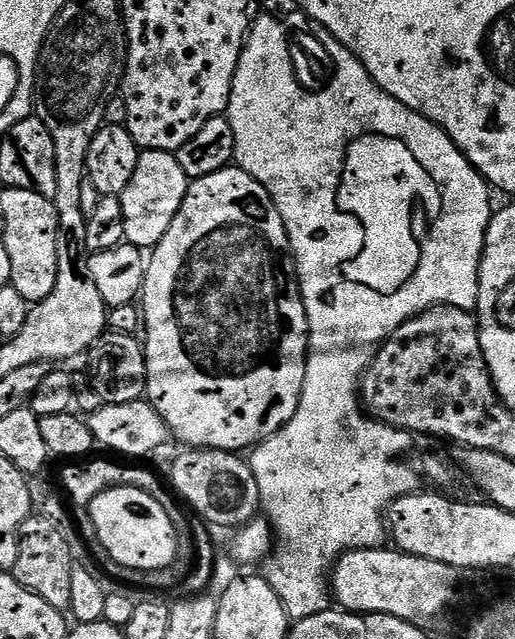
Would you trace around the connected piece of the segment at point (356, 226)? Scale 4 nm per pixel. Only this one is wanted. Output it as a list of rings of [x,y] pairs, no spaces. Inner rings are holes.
[[[275,16],[261,18],[263,19],[260,22],[259,19],[252,21],[250,31],[244,41],[237,72],[233,76],[225,117],[227,123],[233,128],[234,165],[249,172],[249,176],[253,176],[253,180],[257,180],[257,184],[265,188],[277,212],[281,212],[281,220],[285,224],[287,233],[289,254],[290,257],[295,257],[293,274],[297,279],[299,295],[303,298],[307,313],[307,363],[297,412],[282,428],[273,432],[273,436],[258,443],[249,454],[251,471],[257,480],[259,489],[259,504],[266,521],[271,523],[274,537],[278,542],[266,561],[262,563],[261,574],[267,579],[273,592],[277,592],[288,619],[292,623],[297,623],[309,616],[317,616],[321,612],[332,609],[333,591],[328,574],[333,564],[339,561],[341,555],[347,554],[350,550],[380,549],[389,538],[385,521],[388,508],[401,496],[416,493],[420,489],[420,471],[416,467],[414,470],[407,462],[399,462],[399,457],[411,446],[412,435],[406,430],[398,430],[396,426],[390,426],[368,416],[358,395],[359,384],[364,372],[367,371],[367,365],[375,358],[375,351],[391,337],[394,330],[401,328],[403,322],[408,322],[424,310],[430,310],[432,306],[452,306],[458,310],[469,311],[474,311],[478,307],[479,265],[493,213],[493,205],[491,206],[493,190],[487,179],[476,170],[473,163],[459,151],[455,141],[436,122],[431,122],[425,116],[401,104],[401,100],[389,96],[389,92],[381,89],[373,80],[373,76],[369,76],[361,60],[357,60],[357,56],[353,56],[353,52],[349,52],[349,48],[342,46],[336,38],[329,37],[331,54],[335,54],[335,63],[337,63],[335,83],[331,85],[331,90],[327,90],[327,94],[318,94],[316,98],[311,98],[311,94],[303,94],[303,90],[299,90],[299,86],[291,82],[291,66],[287,66],[287,50],[283,50],[280,19]]]

